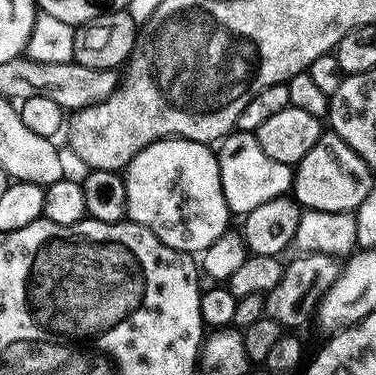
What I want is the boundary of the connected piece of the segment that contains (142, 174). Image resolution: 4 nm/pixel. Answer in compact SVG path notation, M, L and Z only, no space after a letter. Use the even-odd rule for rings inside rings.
M177 137L157 139L152 145L140 149L140 153L136 153L136 157L132 157L132 161L126 164L124 178L128 193L126 213L129 222L147 227L156 233L156 237L160 237L160 241L164 241L164 245L177 251L201 253L227 231L229 223L226 222L232 219L232 212L224 201L220 165L213 146Z

